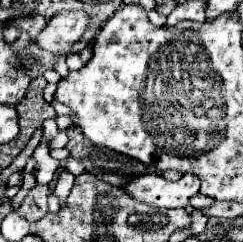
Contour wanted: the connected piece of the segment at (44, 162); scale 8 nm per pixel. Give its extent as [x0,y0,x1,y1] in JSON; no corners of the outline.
[34,139,62,183]

